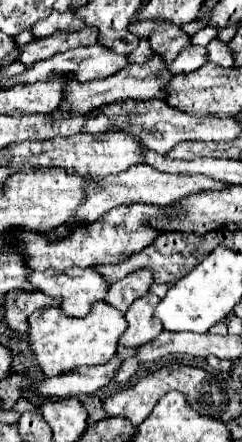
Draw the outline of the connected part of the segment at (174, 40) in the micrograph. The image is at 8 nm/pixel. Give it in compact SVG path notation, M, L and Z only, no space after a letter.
M133 22L129 32L137 38L149 38L153 54L161 56L167 64L177 58L179 50L191 46L191 38L179 26L169 26L169 22Z

